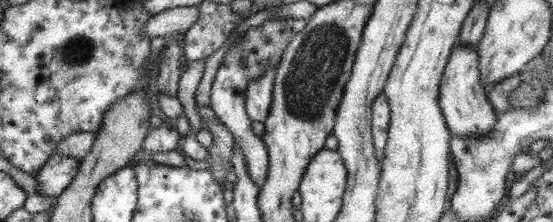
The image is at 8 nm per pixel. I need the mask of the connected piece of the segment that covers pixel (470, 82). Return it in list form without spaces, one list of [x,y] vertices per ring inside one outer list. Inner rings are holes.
[[[457,42],[448,54],[439,83],[438,105],[451,135],[474,137],[486,133],[496,119],[496,112],[487,100],[484,88],[478,83],[476,50]]]

